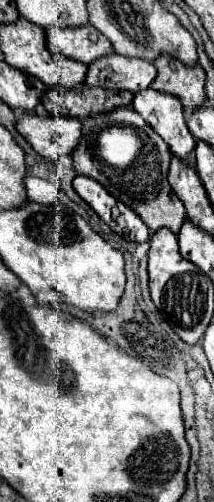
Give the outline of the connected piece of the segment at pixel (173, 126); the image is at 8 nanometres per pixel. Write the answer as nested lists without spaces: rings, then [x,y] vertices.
[[[146,88],[134,94],[132,108],[166,140],[174,156],[182,160],[190,158],[196,140],[186,126],[184,110],[178,98],[174,98],[172,94],[162,94],[158,90]]]

